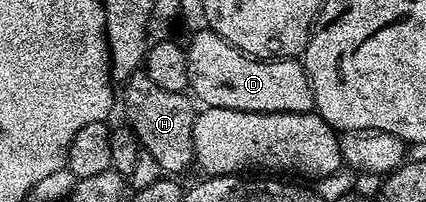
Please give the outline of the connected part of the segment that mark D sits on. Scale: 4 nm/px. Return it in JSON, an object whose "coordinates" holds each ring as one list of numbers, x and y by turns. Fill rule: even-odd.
{"coordinates":[[208,29,195,32,193,40,187,43,187,50,189,91,198,100,201,98,205,107,263,113,303,113,314,110,309,75,297,59,255,59]]}

